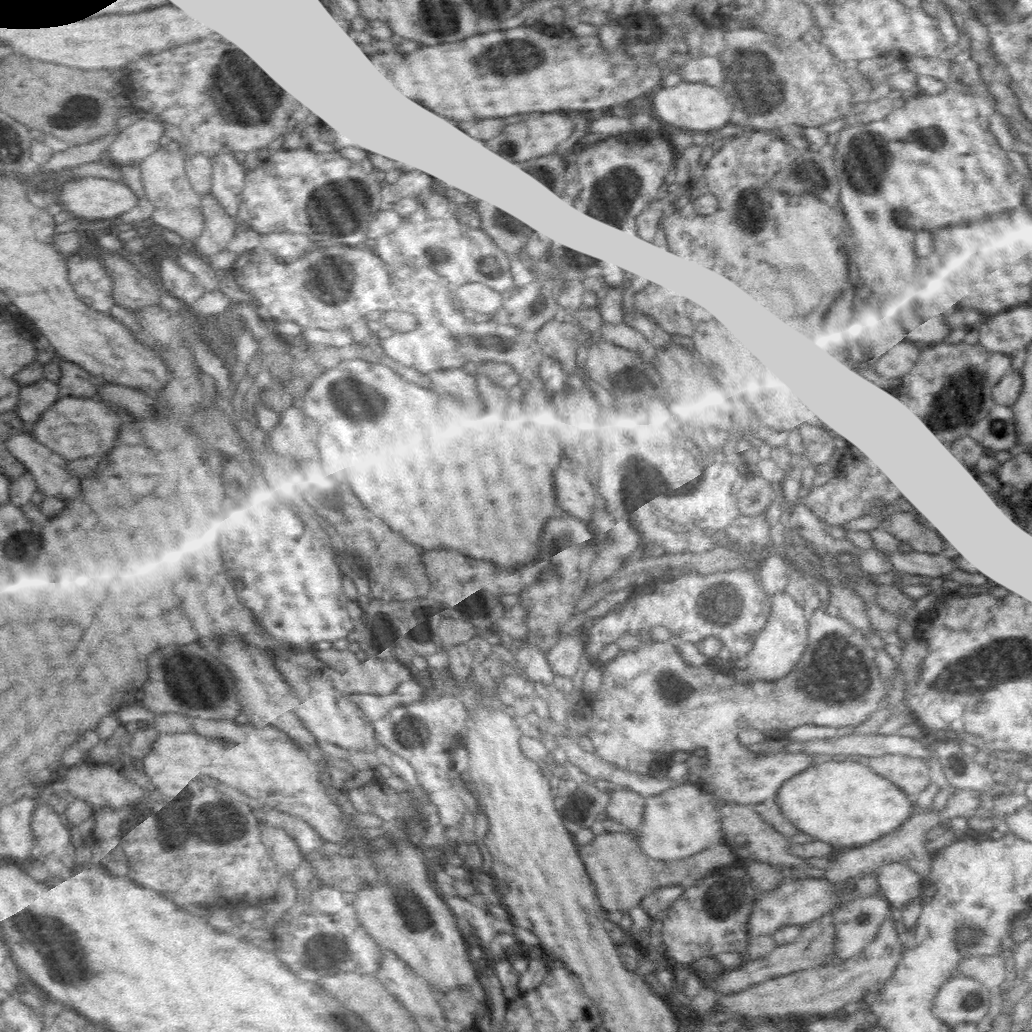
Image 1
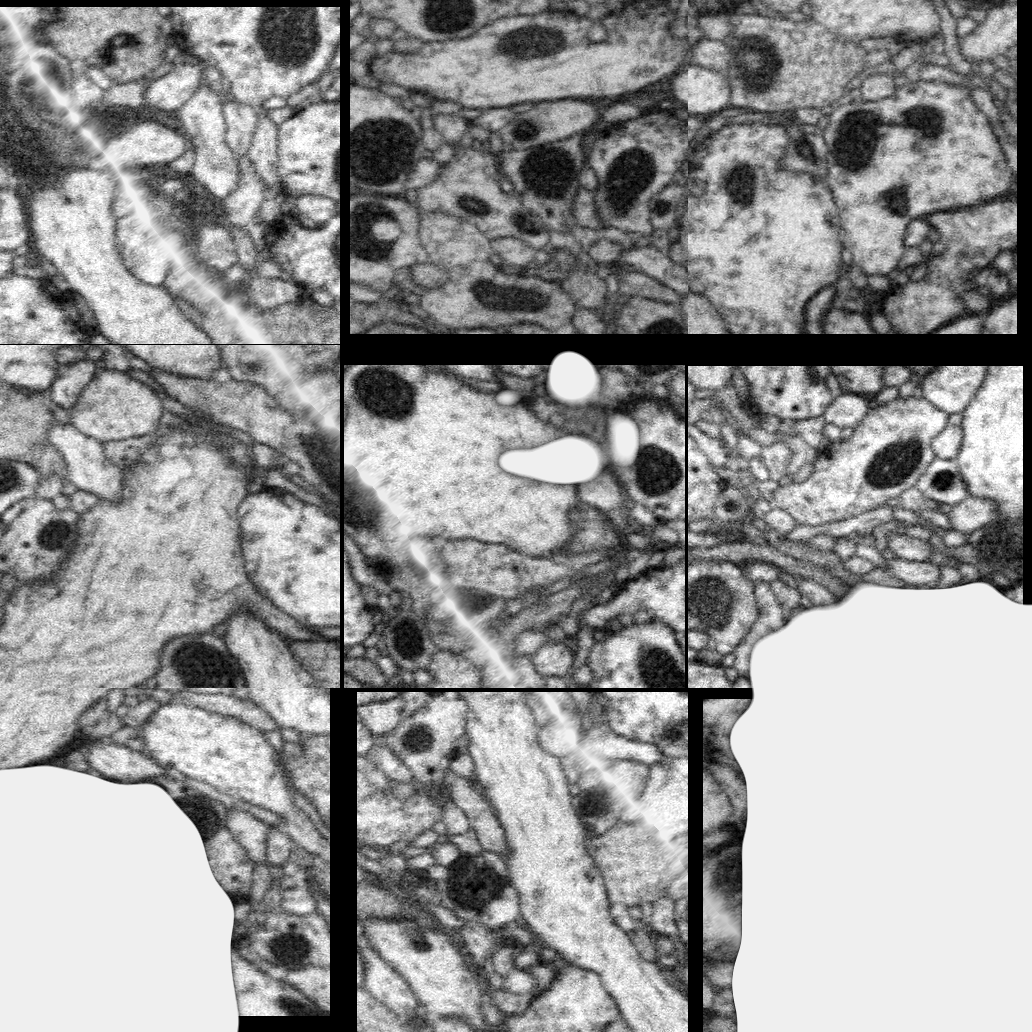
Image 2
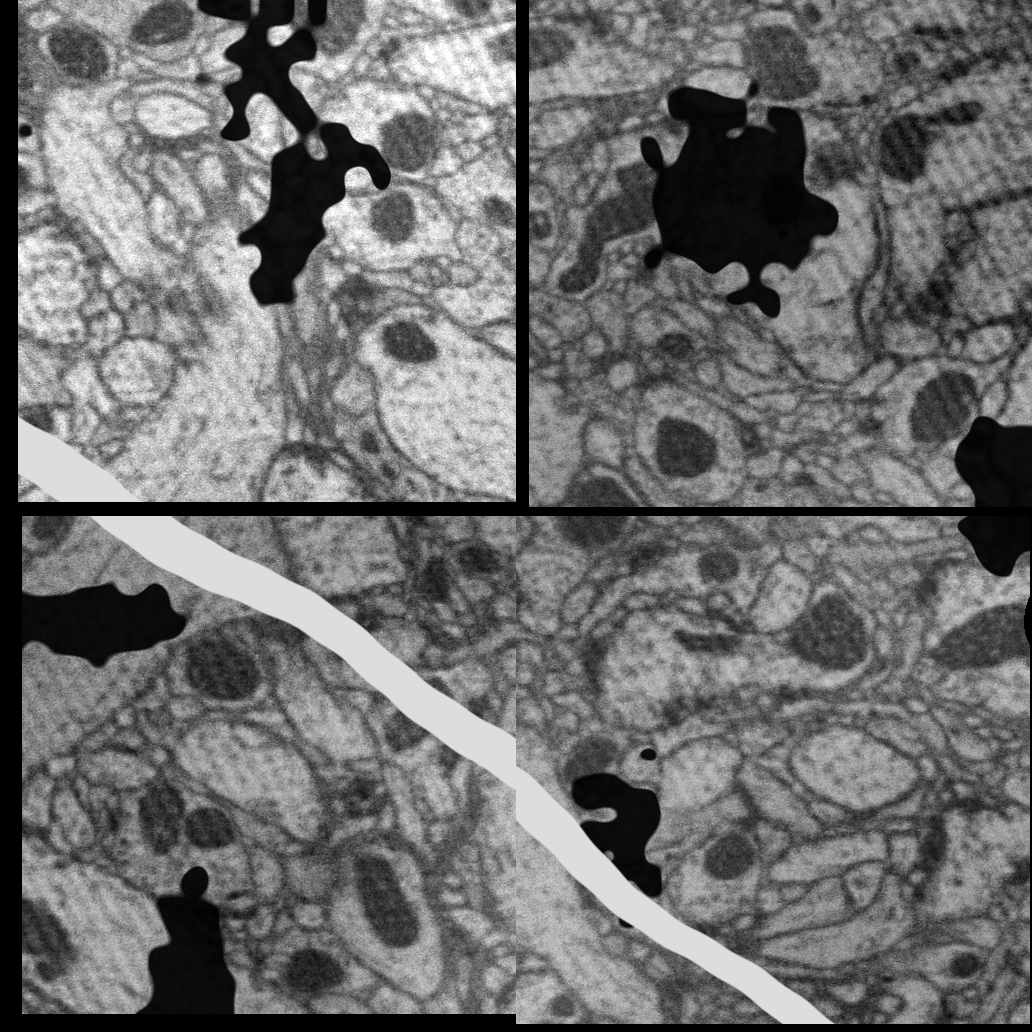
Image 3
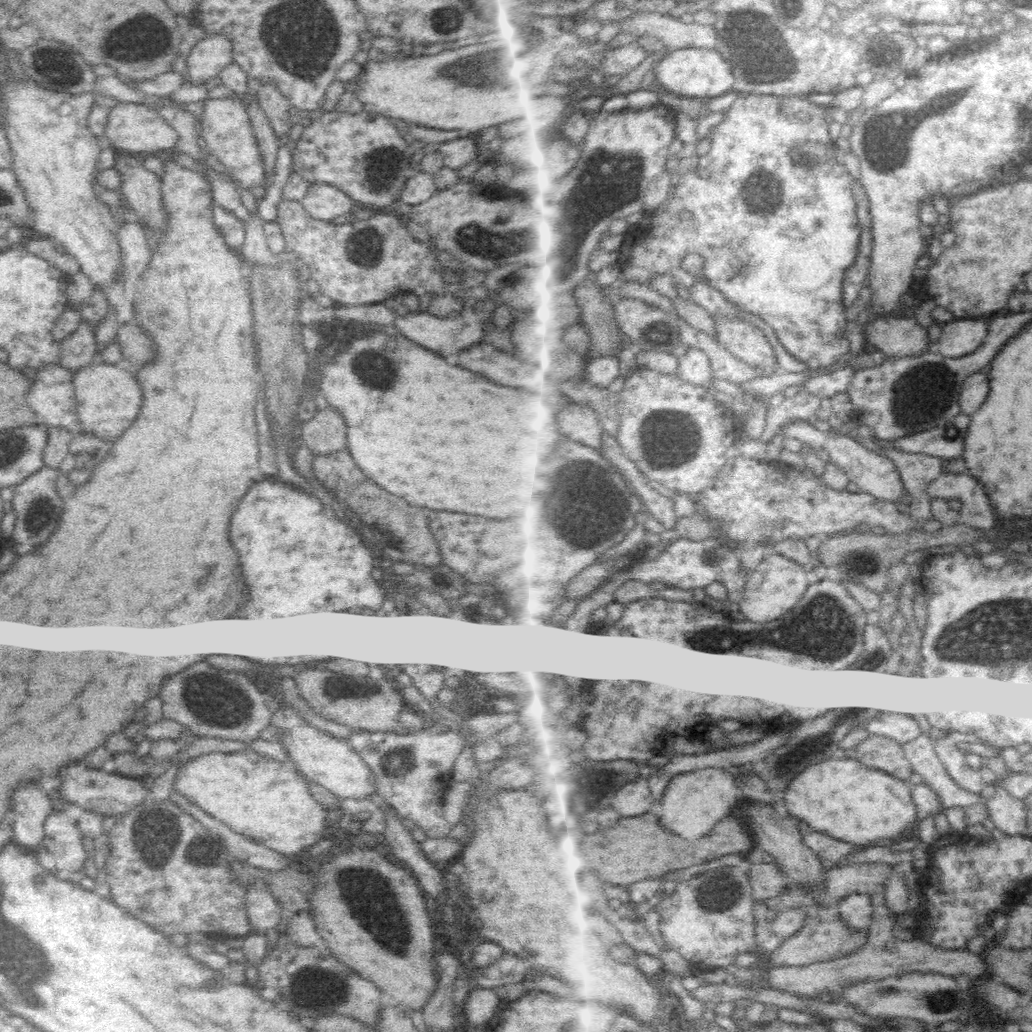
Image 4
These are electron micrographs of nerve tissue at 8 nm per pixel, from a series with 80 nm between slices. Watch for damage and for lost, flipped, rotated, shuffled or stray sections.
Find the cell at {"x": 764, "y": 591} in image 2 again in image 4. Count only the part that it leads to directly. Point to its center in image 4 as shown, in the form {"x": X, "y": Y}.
{"x": 774, "y": 587}

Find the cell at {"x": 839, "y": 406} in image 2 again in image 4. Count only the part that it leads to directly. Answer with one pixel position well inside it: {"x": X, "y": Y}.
{"x": 824, "y": 386}

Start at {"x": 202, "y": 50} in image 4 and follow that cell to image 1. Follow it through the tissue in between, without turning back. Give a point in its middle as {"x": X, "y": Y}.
{"x": 142, "y": 139}

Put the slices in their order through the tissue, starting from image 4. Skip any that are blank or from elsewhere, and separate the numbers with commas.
4, 3, 1, 2

